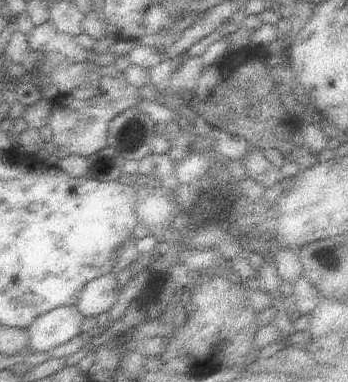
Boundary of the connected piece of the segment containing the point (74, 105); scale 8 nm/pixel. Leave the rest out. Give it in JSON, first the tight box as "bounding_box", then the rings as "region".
{"bounding_box":[48,63,143,159],"region":[[[117,63],[101,66],[101,77],[99,80],[98,91],[88,100],[70,99],[64,101],[60,109],[54,109],[54,101],[50,107],[50,117],[48,127],[52,130],[52,144],[54,144],[53,155],[58,159],[63,159],[68,155],[78,155],[88,158],[94,153],[98,153],[107,146],[107,132],[110,121],[130,107],[140,105],[143,97],[139,91],[134,89],[126,77],[123,70]]]}

